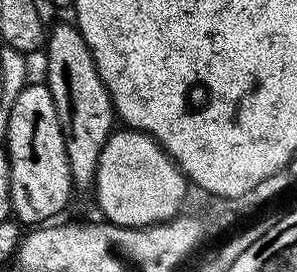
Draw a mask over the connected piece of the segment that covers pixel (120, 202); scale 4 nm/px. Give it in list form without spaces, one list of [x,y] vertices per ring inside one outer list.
[[[127,128],[117,129],[106,140],[102,148],[102,156],[98,160],[98,172],[94,183],[96,190],[96,202],[105,219],[113,222],[115,226],[157,226],[159,222],[169,222],[181,213],[180,205],[184,202],[184,186],[186,179],[167,152],[161,148],[156,139],[140,130]]]

